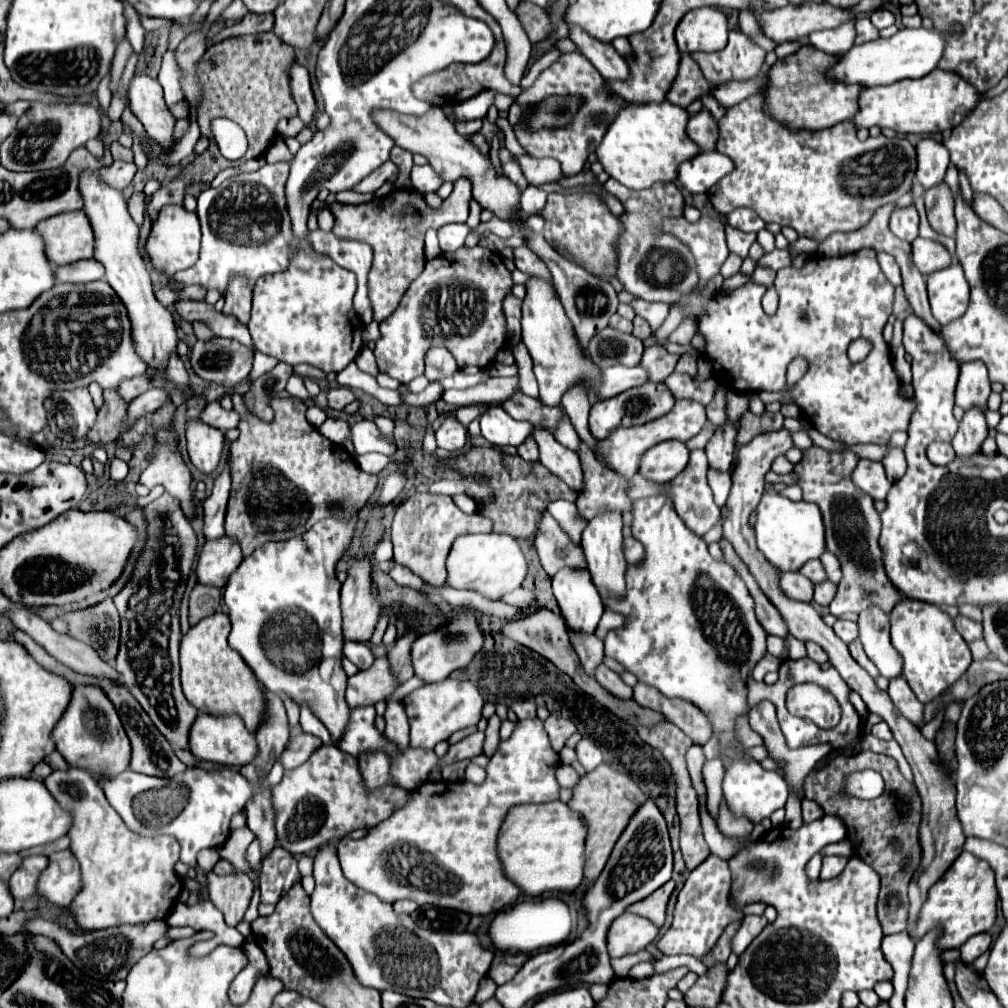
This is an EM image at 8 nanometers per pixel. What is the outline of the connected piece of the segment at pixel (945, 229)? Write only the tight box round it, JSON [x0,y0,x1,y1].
[925,183,955,237]

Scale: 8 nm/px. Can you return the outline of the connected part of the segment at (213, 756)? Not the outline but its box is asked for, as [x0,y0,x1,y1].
[189,713,257,767]

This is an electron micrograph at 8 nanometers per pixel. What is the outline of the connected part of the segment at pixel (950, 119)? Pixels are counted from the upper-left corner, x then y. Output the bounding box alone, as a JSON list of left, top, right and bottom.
[853,69,983,133]

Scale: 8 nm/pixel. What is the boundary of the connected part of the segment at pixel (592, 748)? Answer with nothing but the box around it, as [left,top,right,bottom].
[575,739,603,771]

